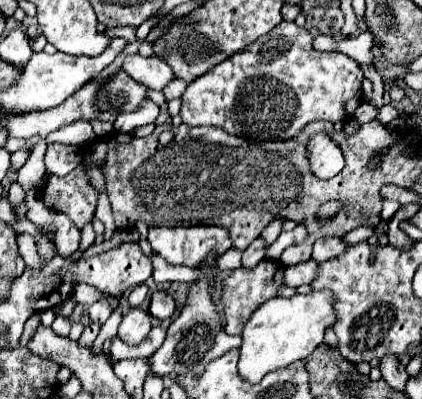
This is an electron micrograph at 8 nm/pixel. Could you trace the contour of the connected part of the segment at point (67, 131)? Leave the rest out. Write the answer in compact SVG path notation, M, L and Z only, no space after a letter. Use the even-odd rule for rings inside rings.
M69 123L61 131L55 131L45 137L47 143L63 143L63 145L75 145L83 147L83 143L93 141L97 135L89 123Z

